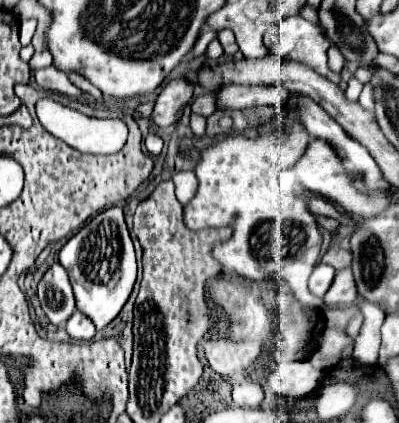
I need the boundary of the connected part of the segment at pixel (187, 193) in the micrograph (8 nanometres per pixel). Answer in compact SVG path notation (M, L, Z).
M194 171L174 173L174 175L172 175L172 183L176 185L176 197L178 197L178 201L180 201L182 205L186 205L186 203L194 197L194 193L196 193L196 189L198 189L198 181L196 181Z

